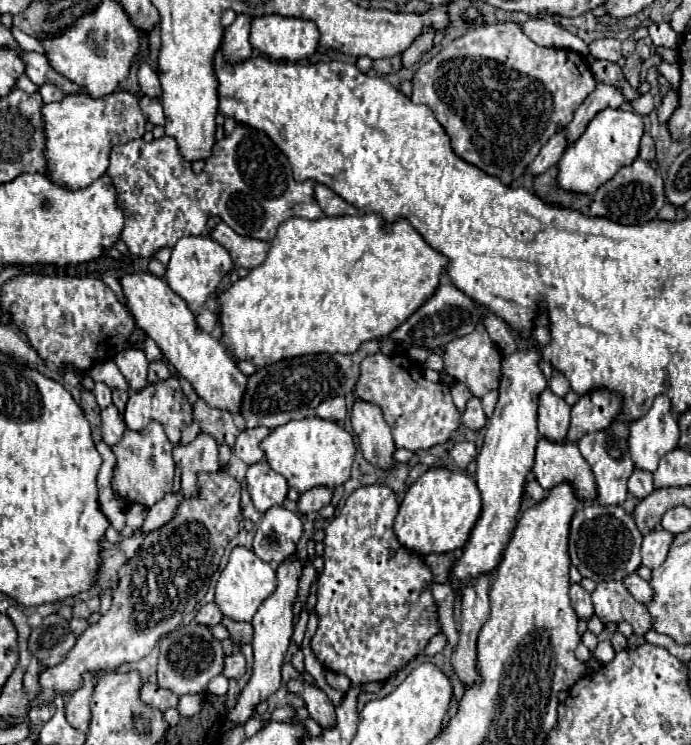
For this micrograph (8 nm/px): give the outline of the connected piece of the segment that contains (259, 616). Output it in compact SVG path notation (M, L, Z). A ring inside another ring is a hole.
M290 557L288 561L278 565L276 591L258 607L258 611L252 619L252 627L254 627L254 637L252 637L254 671L252 671L252 677L246 683L246 687L240 691L240 695L236 699L236 705L226 713L226 721L224 721L222 729L232 729L232 727L238 727L238 725L244 725L252 717L254 707L260 701L266 701L272 693L276 693L280 689L280 669L282 669L282 663L284 663L284 653L290 645L292 631L294 631L292 603L296 599L300 575L302 575L302 563L298 563L294 557Z

